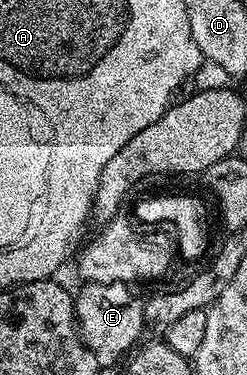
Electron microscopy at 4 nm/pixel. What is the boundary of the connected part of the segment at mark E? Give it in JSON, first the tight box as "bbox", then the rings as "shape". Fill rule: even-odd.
{"bbox":[75,282,145,354],"shape":[[[90,282],[82,285],[81,295],[75,298],[77,321],[86,346],[105,354],[132,351],[138,345],[145,329],[145,304],[132,294],[124,282]],[[105,353],[105,354],[104,354]]]}

